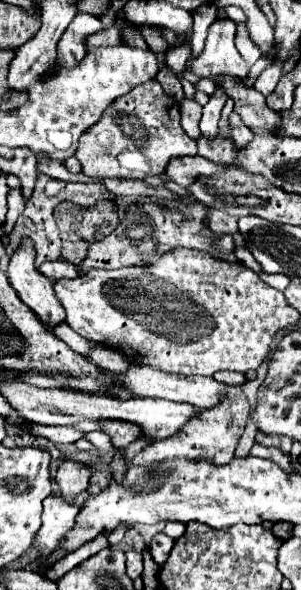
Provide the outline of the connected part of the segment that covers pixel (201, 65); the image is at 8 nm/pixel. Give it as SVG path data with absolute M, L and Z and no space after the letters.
M215 20L208 30L205 50L199 58L189 58L187 68L201 78L215 78L215 74L229 74L245 80L251 66L241 58L233 44L233 20Z

